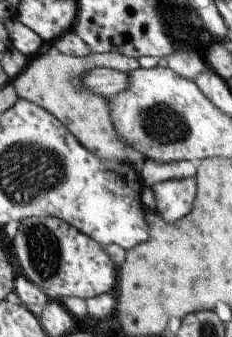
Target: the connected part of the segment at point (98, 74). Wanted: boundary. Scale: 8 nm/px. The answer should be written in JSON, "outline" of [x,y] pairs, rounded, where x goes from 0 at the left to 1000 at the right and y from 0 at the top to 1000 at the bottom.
{"outline":[[[500,196],[401,205],[353,228],[353,246],[414,276],[483,288],[552,264],[560,220],[517,211]]]}

